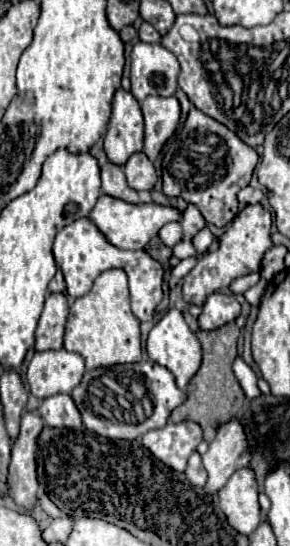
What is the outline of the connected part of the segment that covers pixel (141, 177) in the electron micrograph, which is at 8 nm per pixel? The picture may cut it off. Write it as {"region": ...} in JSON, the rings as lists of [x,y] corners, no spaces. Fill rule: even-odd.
{"region":[[[143,152],[133,154],[127,160],[127,164],[123,166],[123,170],[125,170],[125,176],[127,176],[127,184],[137,192],[139,190],[151,190],[157,182],[155,166]]]}

